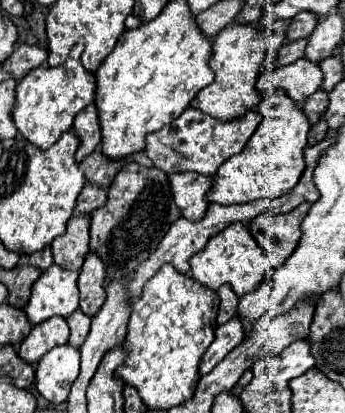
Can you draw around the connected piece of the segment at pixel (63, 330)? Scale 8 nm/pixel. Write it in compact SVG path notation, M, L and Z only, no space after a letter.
M53 316L45 320L43 324L33 326L29 336L21 342L17 354L23 358L27 364L35 364L45 356L51 348L65 344L69 338L69 326L65 324L65 318Z

